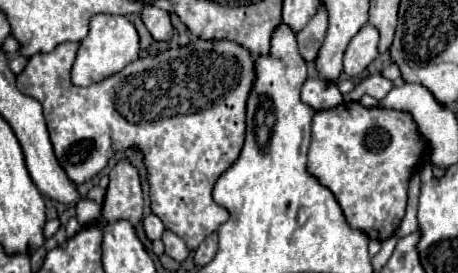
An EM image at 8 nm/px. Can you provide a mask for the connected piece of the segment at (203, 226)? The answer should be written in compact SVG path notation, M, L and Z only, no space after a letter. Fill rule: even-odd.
M194 40L190 42L190 46L192 48L172 48L160 52L156 58L138 58L128 64L120 74L88 88L80 88L74 86L70 80L68 58L62 58L62 50L78 50L78 42L64 42L50 54L32 56L24 72L18 74L16 84L22 94L36 98L42 104L56 158L74 184L82 184L94 178L116 152L138 144L146 156L146 166L150 172L148 182L152 212L164 222L168 230L172 230L186 242L188 250L196 250L206 236L216 232L218 226L228 220L226 208L218 206L212 200L212 188L218 176L238 158L242 150L246 128L246 98L254 80L254 62L246 48L228 40Z

